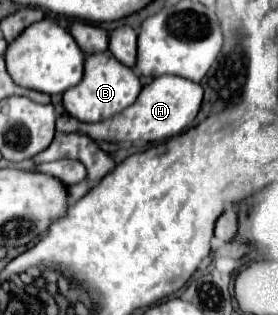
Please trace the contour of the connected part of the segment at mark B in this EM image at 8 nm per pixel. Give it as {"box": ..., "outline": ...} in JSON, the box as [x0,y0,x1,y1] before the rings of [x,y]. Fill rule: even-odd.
{"box":[63,50,141,122],"outline":[[[107,50],[85,58],[85,76],[77,86],[69,88],[63,94],[63,106],[73,118],[81,122],[101,122],[103,118],[109,120],[115,114],[123,112],[127,106],[131,106],[137,100],[139,92],[141,92],[141,82],[137,72],[117,62],[117,58],[113,58],[113,54],[109,54]]]}

